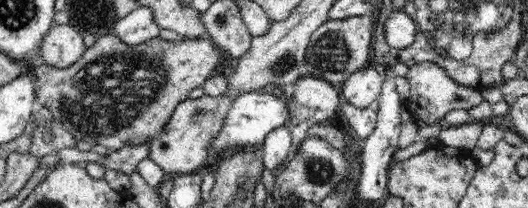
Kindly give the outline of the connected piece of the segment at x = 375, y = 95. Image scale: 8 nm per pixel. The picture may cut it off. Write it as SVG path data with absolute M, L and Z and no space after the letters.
M371 66L364 67L343 82L341 101L364 109L379 98L382 84L383 77L378 70Z

